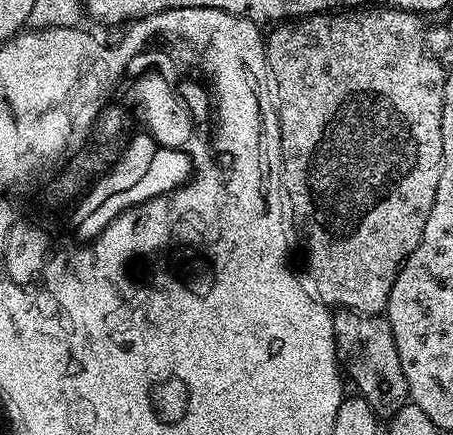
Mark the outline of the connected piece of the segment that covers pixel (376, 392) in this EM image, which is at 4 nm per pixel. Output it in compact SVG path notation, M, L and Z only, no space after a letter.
M337 308L333 312L333 333L344 375L357 383L356 391L375 409L378 417L388 418L407 403L409 387L407 378L403 378L403 362L399 362L395 334L384 315Z

